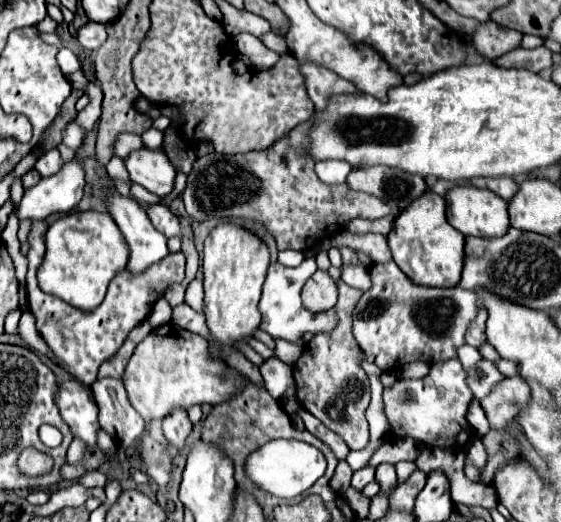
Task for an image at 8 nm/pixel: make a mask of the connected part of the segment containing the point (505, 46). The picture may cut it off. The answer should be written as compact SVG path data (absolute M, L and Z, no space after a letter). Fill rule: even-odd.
M485 22L477 28L473 36L473 48L483 56L485 60L495 60L503 56L503 52L509 52L521 44L523 34L503 28L495 22Z

